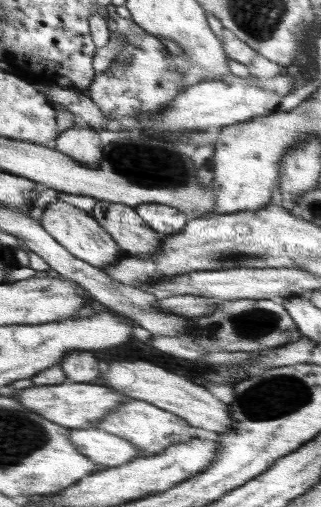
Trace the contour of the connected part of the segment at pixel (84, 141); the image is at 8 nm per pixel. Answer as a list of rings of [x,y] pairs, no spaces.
[[[78,122],[76,125],[62,131],[62,136],[54,142],[54,149],[65,153],[88,169],[98,169],[102,161],[102,143],[98,139],[98,133],[92,131],[92,127]]]

